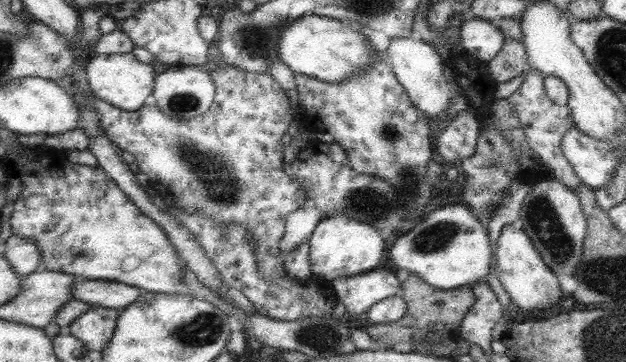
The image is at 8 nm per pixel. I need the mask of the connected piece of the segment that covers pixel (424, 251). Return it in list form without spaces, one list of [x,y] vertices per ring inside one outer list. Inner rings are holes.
[[[455,204],[427,214],[423,222],[415,224],[393,242],[387,256],[391,266],[397,270],[403,268],[437,290],[453,290],[465,288],[473,282],[483,282],[493,254],[489,248],[487,228],[479,224],[479,218],[467,206]]]

